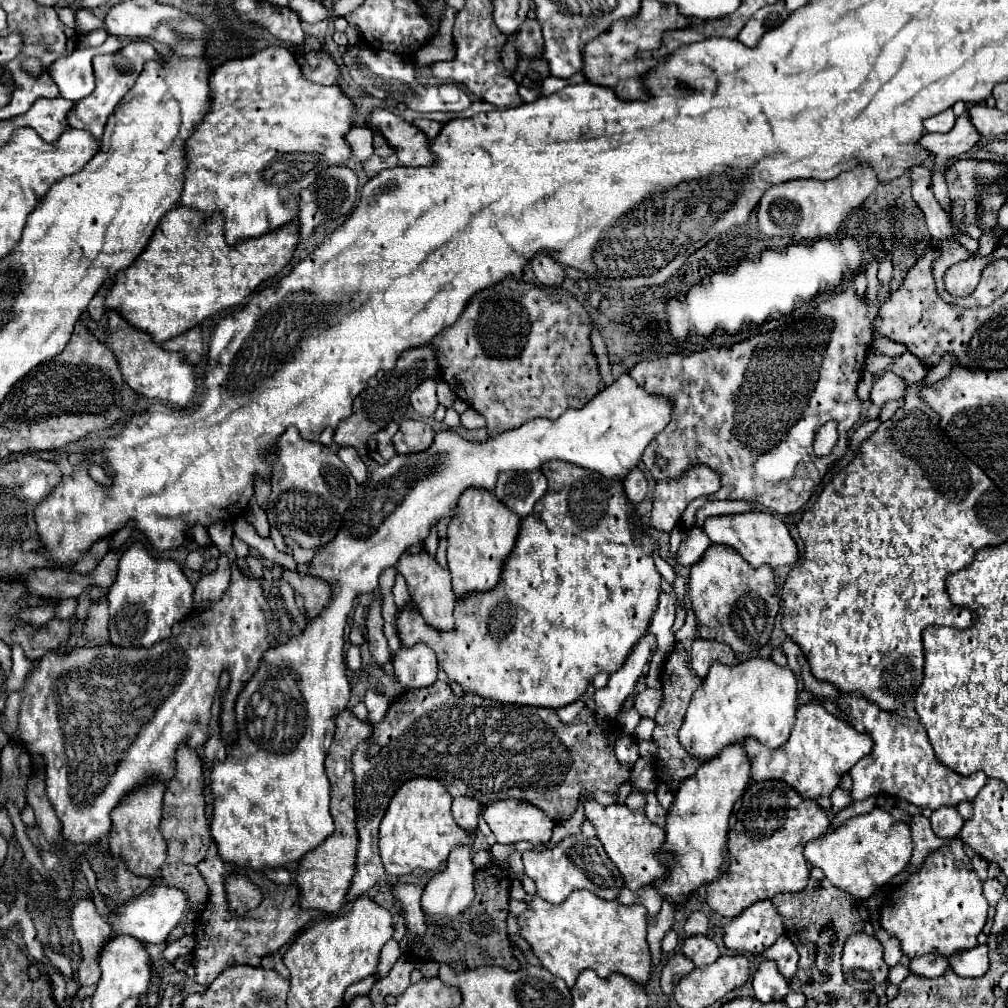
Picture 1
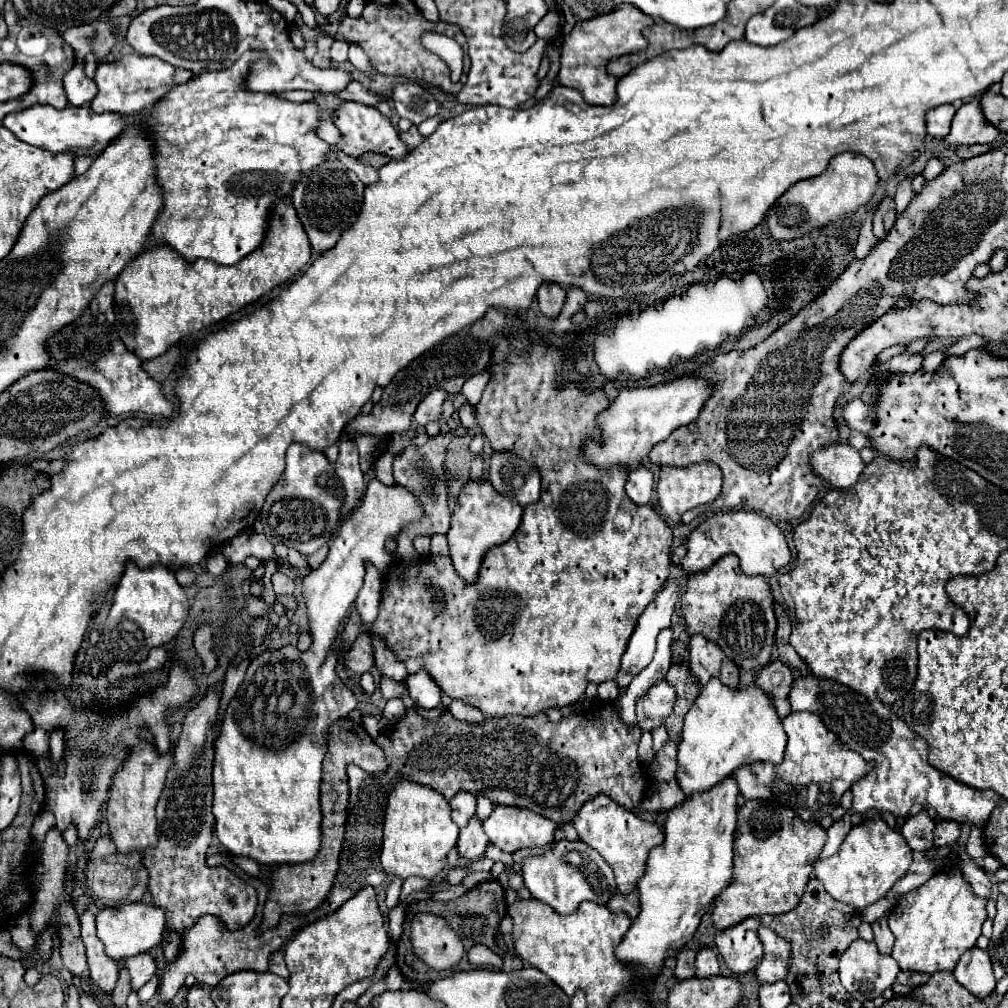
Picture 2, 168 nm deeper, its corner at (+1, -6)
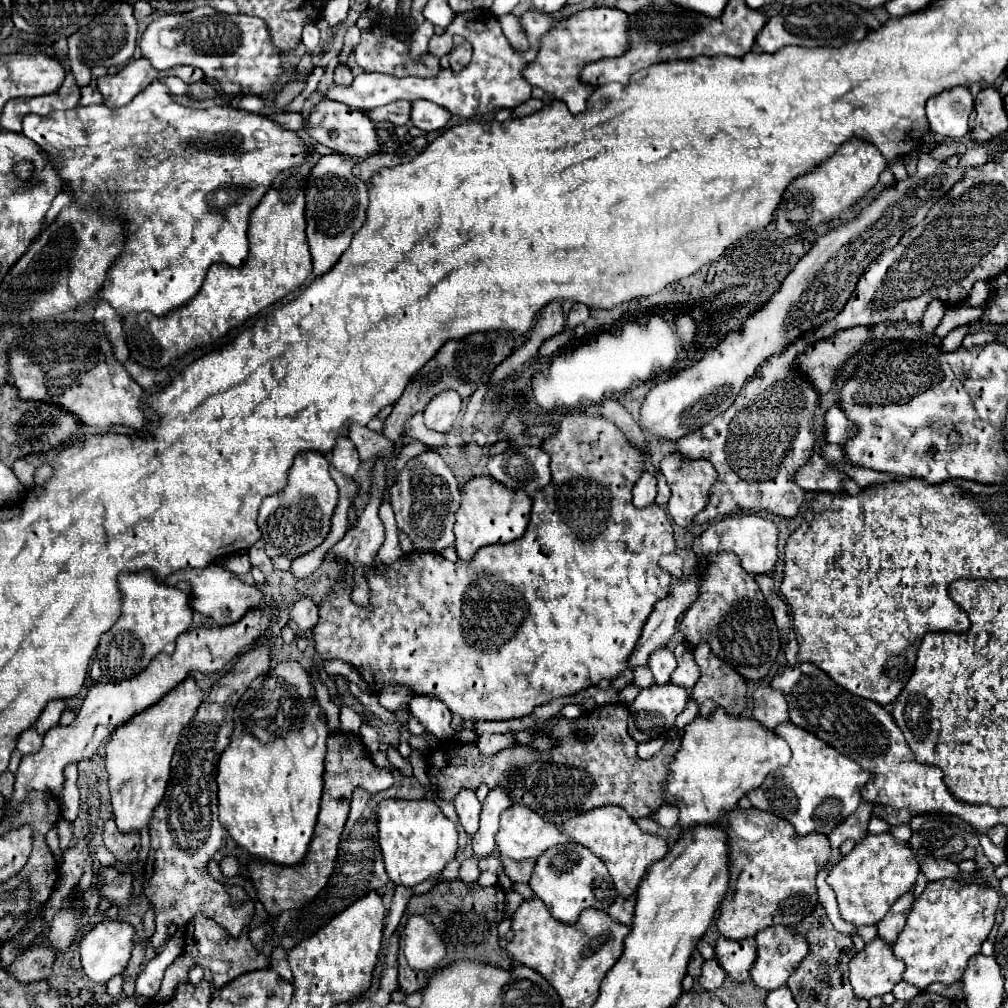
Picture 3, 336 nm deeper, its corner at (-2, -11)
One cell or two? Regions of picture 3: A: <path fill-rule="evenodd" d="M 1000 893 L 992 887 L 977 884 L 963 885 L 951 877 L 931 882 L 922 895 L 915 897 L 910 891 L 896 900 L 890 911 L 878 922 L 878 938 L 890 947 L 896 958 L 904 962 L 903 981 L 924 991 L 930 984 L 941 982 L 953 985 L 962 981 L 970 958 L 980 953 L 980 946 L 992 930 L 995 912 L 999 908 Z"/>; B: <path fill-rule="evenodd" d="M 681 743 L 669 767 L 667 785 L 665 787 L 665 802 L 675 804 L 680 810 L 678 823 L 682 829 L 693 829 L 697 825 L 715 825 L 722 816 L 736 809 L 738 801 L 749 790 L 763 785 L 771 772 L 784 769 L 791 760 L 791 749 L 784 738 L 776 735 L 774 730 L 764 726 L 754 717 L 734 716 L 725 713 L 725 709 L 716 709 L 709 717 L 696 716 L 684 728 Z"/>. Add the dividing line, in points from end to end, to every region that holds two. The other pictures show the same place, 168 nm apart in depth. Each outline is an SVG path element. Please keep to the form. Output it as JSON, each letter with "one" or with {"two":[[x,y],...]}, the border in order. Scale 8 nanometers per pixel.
{"A":{"two":[[915,897],[906,915],[905,923],[891,946]]},"B":"one"}

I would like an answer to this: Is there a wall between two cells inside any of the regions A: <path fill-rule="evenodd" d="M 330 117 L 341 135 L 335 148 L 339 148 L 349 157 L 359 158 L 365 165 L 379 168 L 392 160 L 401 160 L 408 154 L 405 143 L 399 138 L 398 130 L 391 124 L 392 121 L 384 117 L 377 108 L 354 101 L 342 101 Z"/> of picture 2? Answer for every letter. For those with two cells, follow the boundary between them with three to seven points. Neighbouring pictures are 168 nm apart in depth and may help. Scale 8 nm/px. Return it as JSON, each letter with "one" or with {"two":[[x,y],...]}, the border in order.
{"A":{"two":[[359,158],[365,152],[371,151],[387,154],[392,159]]}}

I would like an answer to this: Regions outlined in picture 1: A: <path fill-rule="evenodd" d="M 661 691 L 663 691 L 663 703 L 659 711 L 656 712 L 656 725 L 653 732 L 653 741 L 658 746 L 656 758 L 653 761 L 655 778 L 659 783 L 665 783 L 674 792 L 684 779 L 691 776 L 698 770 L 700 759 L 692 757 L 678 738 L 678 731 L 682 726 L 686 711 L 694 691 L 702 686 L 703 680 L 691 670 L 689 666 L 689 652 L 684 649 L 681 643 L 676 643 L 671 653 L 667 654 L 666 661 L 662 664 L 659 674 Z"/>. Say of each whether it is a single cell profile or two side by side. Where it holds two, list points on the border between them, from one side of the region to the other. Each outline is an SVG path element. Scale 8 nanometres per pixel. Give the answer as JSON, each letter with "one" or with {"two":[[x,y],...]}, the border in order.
{"A":"one"}

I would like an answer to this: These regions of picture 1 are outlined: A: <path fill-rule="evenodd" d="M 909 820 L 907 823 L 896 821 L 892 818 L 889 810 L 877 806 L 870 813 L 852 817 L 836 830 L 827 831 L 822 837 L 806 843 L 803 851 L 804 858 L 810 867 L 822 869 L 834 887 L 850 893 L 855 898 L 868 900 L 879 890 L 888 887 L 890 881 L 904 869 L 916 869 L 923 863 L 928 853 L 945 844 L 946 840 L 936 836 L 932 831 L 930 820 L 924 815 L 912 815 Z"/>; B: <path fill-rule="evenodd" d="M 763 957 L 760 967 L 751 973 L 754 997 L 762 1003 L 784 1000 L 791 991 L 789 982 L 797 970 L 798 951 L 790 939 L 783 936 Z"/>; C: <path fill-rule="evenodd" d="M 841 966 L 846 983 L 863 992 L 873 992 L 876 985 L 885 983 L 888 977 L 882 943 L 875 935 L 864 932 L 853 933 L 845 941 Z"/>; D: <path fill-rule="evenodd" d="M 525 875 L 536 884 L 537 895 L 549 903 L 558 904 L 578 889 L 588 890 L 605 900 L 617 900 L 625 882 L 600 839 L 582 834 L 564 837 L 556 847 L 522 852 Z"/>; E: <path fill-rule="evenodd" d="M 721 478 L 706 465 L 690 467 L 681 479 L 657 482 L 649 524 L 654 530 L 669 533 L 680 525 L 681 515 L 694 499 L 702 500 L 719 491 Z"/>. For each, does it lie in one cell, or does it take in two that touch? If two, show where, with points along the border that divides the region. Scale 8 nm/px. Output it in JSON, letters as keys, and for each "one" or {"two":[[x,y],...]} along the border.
{"A":{"two":[[907,823],[913,846],[905,868]]},"B":{"two":[[765,960],[771,959],[775,963],[777,970],[789,981]]},"C":"one","D":"one","E":"one"}

